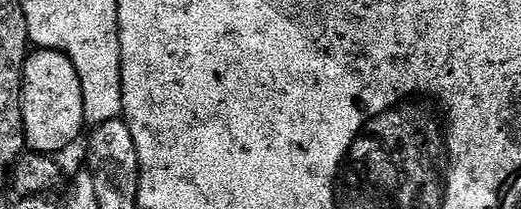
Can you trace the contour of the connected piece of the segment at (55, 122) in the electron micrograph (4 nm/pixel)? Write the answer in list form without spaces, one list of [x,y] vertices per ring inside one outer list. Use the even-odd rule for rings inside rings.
[[[34,49],[29,57],[25,59],[25,81],[21,83],[21,103],[23,104],[23,120],[25,121],[25,145],[34,154],[47,154],[50,156],[60,155],[60,150],[65,150],[81,134],[81,126],[86,125],[85,113],[83,112],[83,92],[79,84],[79,76],[75,72],[75,64],[63,52],[58,50]]]

